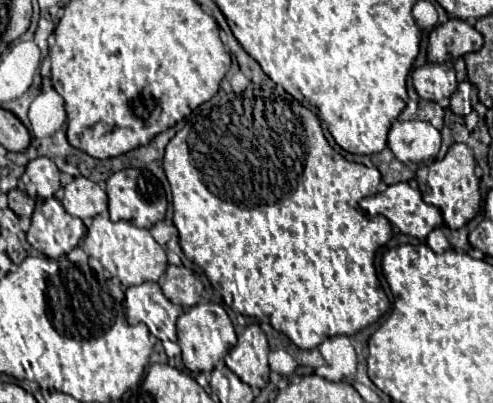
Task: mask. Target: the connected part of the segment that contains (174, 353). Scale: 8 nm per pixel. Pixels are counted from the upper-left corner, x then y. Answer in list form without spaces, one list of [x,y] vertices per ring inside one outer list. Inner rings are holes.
[[[143,282],[139,286],[131,286],[125,292],[127,296],[127,320],[129,324],[147,324],[153,336],[169,338],[163,347],[168,358],[168,364],[174,367],[174,359],[181,355],[181,349],[175,334],[175,322],[181,316],[183,308],[167,300],[157,282]]]

